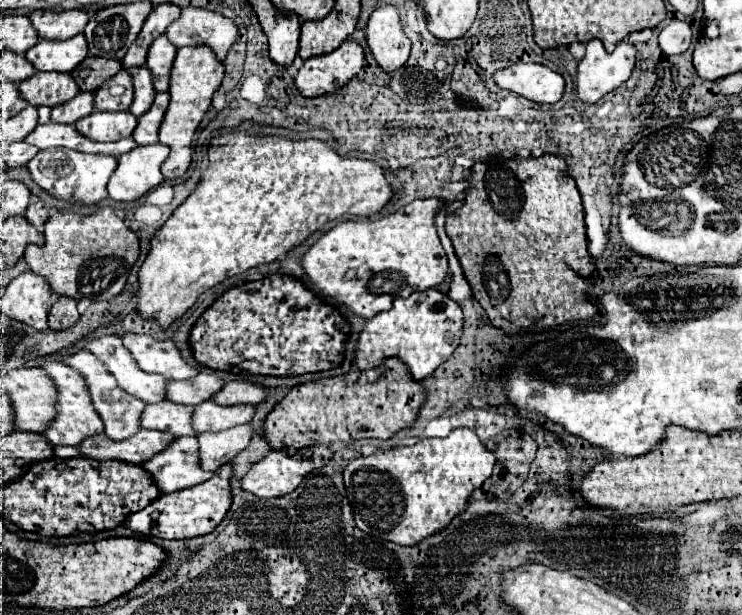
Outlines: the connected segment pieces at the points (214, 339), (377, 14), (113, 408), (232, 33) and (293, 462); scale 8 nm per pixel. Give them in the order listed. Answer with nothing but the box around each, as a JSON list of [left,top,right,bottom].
[[191,274,351,376],[365,6,411,74],[61,350,147,440],[165,8,237,62],[243,444,333,498]]

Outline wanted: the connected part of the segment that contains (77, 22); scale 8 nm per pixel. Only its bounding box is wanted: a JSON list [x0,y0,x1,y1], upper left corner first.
[29,10,91,40]

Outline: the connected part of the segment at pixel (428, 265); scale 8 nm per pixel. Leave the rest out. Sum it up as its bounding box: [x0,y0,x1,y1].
[303,198,449,318]

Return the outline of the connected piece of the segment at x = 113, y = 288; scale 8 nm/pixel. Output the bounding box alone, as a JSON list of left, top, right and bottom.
[25,208,139,300]

